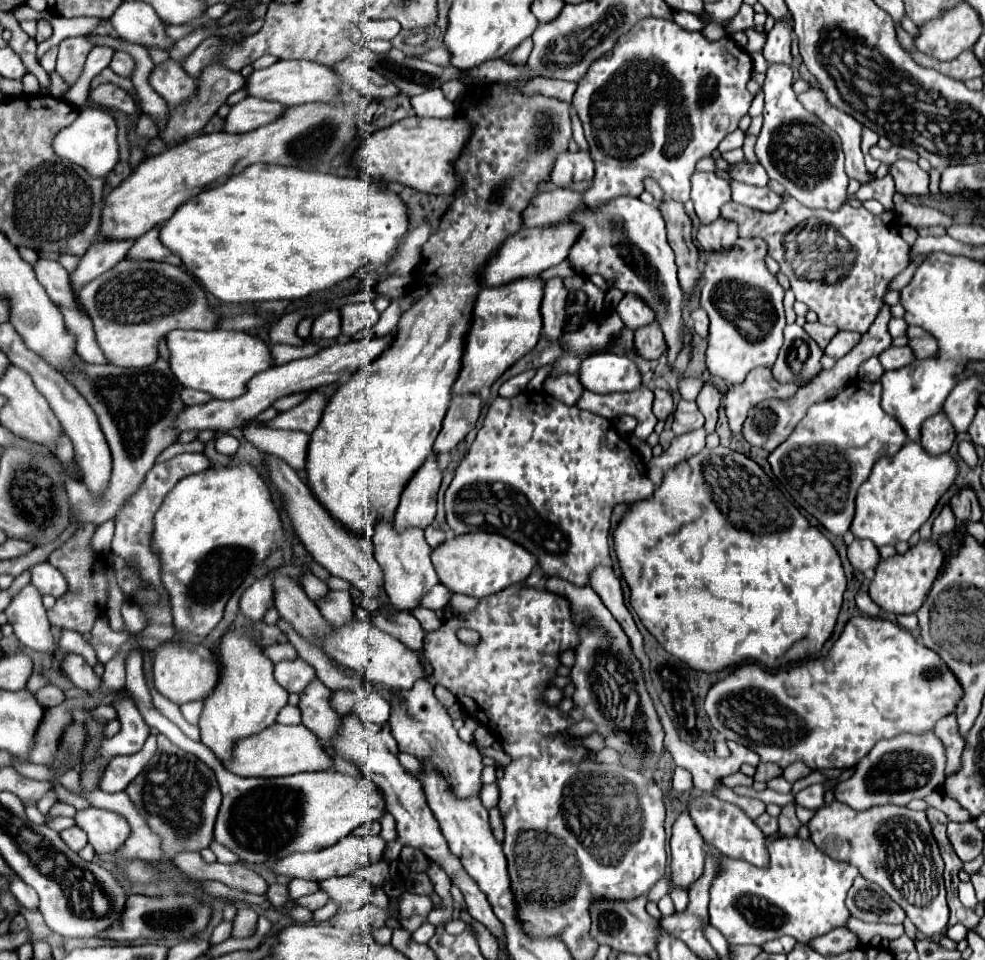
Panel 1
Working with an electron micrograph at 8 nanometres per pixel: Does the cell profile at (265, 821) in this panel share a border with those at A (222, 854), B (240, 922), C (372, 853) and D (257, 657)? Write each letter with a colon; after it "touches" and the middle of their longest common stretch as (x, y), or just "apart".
A: touches (228, 848)
B: apart
C: touches (311, 851)
D: touches (212, 752)

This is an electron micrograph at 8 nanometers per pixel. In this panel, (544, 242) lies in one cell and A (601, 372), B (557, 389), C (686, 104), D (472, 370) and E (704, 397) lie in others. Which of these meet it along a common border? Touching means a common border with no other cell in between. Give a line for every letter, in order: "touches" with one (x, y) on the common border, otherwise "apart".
A: apart
B: apart
C: touches (539, 226)
D: touches (511, 282)
E: apart

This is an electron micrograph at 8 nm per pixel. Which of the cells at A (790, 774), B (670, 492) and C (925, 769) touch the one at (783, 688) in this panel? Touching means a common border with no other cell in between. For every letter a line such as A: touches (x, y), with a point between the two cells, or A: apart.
A: touches (800, 762)
B: touches (752, 661)
C: touches (891, 738)

